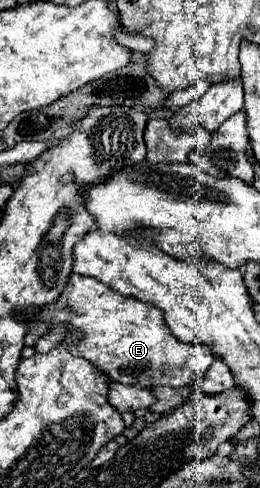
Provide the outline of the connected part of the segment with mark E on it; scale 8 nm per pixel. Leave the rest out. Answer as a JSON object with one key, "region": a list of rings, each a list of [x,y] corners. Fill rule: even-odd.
{"region":[[[70,274],[66,292],[58,302],[34,312],[34,318],[50,318],[48,328],[56,322],[66,322],[72,330],[82,332],[84,340],[72,346],[72,354],[96,364],[110,380],[136,388],[194,386],[216,360],[210,346],[180,342],[166,326],[160,308],[122,296],[92,276]]]}

